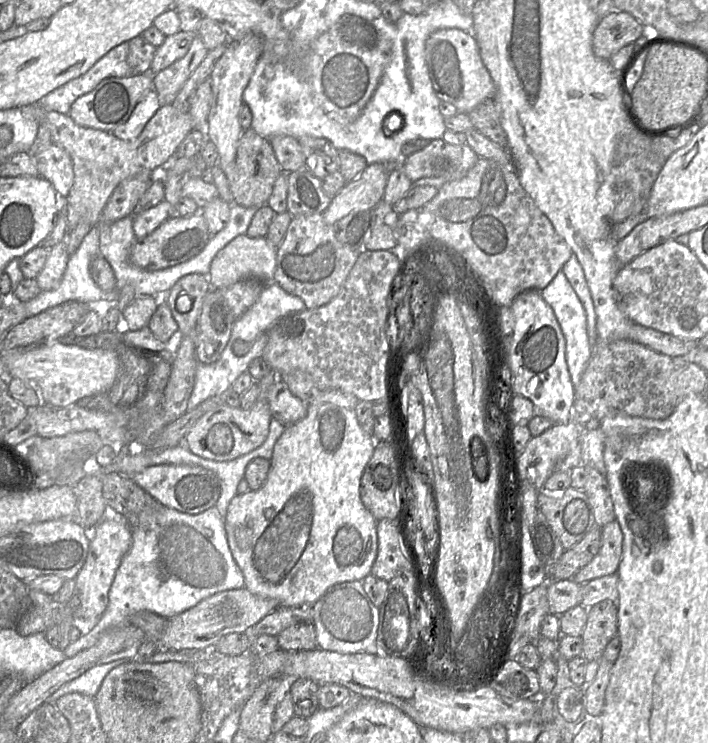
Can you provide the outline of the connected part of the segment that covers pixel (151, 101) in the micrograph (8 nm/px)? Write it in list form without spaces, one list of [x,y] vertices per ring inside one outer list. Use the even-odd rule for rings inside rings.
[[[153,89],[139,102],[127,122],[117,127],[111,133],[121,140],[135,140],[160,108],[161,104],[158,94]]]

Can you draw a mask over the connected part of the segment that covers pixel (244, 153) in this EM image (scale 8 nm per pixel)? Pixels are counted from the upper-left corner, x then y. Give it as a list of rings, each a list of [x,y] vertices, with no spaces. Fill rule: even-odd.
[[[253,129],[245,130],[239,140],[235,160],[223,171],[233,195],[234,202],[244,207],[261,207],[273,191],[278,176],[283,172],[270,141]]]

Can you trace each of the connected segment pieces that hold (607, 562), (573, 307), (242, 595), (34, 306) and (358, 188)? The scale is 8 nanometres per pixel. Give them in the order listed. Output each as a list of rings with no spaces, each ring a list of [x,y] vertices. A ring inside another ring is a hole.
[[[617,520],[601,528],[601,546],[590,563],[571,578],[583,585],[593,579],[617,573],[622,557],[623,533]]]
[[[560,270],[549,285],[540,291],[543,299],[553,309],[556,319],[561,327],[566,341],[566,362],[574,387],[578,386],[586,366],[592,355],[592,345],[587,334],[587,316],[585,309],[568,281],[566,275]]]
[[[245,587],[215,593],[188,610],[167,619],[161,639],[156,640],[158,650],[208,651],[219,639],[230,633],[242,633],[279,607],[279,601],[252,594]]]
[[[93,226],[76,252],[70,256],[60,285],[53,290],[42,290],[35,298],[24,303],[27,318],[68,301],[85,302],[94,306],[106,306],[106,292],[96,284],[90,273],[91,262],[98,255],[100,255],[99,227]]]
[[[380,162],[369,164],[357,178],[347,182],[340,192],[332,198],[330,205],[323,212],[324,221],[328,225],[334,225],[352,211],[372,210],[384,197],[388,174],[386,164]]]

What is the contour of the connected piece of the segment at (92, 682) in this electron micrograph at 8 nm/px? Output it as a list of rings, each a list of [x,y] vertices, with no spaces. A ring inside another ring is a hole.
[[[133,644],[121,651],[105,656],[99,661],[98,664],[88,669],[79,677],[60,686],[55,692],[51,694],[46,702],[55,705],[57,700],[63,695],[75,692],[94,698],[104,678],[108,675],[108,673],[110,673],[110,671],[112,671],[117,666],[127,662],[141,662],[137,657],[140,646],[141,644]],[[131,656],[136,656],[136,658],[133,660],[122,659],[119,661],[114,661]]]

